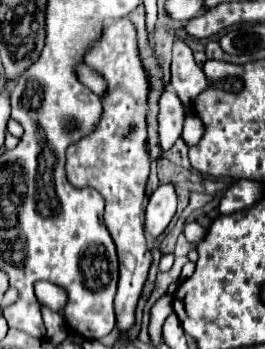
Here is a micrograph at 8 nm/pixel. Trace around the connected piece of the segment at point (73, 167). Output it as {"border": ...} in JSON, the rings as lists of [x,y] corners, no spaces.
{"border":[[[129,19],[105,25],[99,39],[85,53],[85,63],[97,69],[109,83],[103,99],[103,115],[97,129],[67,149],[67,179],[73,187],[93,187],[105,199],[105,225],[115,241],[119,257],[119,285],[115,295],[117,325],[127,331],[135,323],[135,307],[141,295],[151,253],[143,233],[143,199],[149,177],[147,153],[147,79],[137,57],[137,35]]]}

